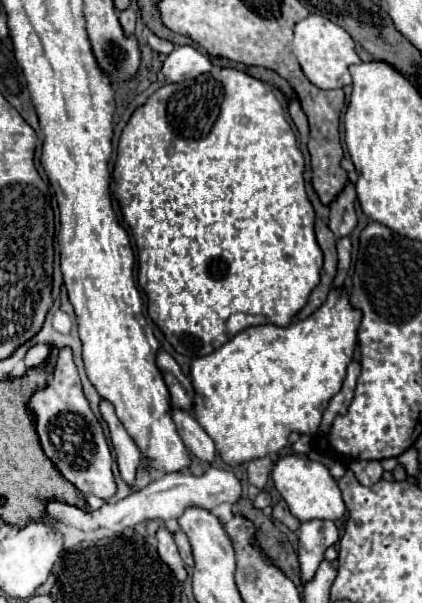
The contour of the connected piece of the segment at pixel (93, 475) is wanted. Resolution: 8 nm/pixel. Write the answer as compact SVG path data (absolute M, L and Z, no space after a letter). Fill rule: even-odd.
M62 349L58 353L58 363L48 387L36 391L30 399L30 407L36 413L36 431L48 459L58 467L58 471L84 495L96 495L104 501L116 495L112 457L104 437L104 431L94 417L80 385L76 365L72 361L72 351Z

